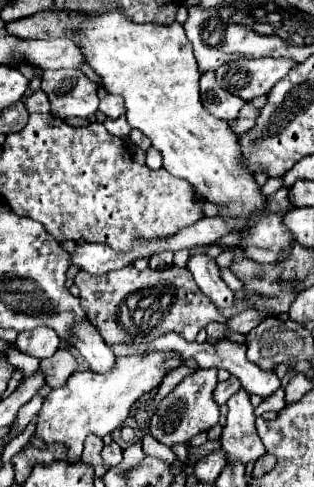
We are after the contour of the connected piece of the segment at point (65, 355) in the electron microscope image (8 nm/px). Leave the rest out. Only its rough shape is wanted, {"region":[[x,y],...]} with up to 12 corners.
{"region":[[60,348],[40,362],[50,388],[60,388],[76,370],[74,354]]}

